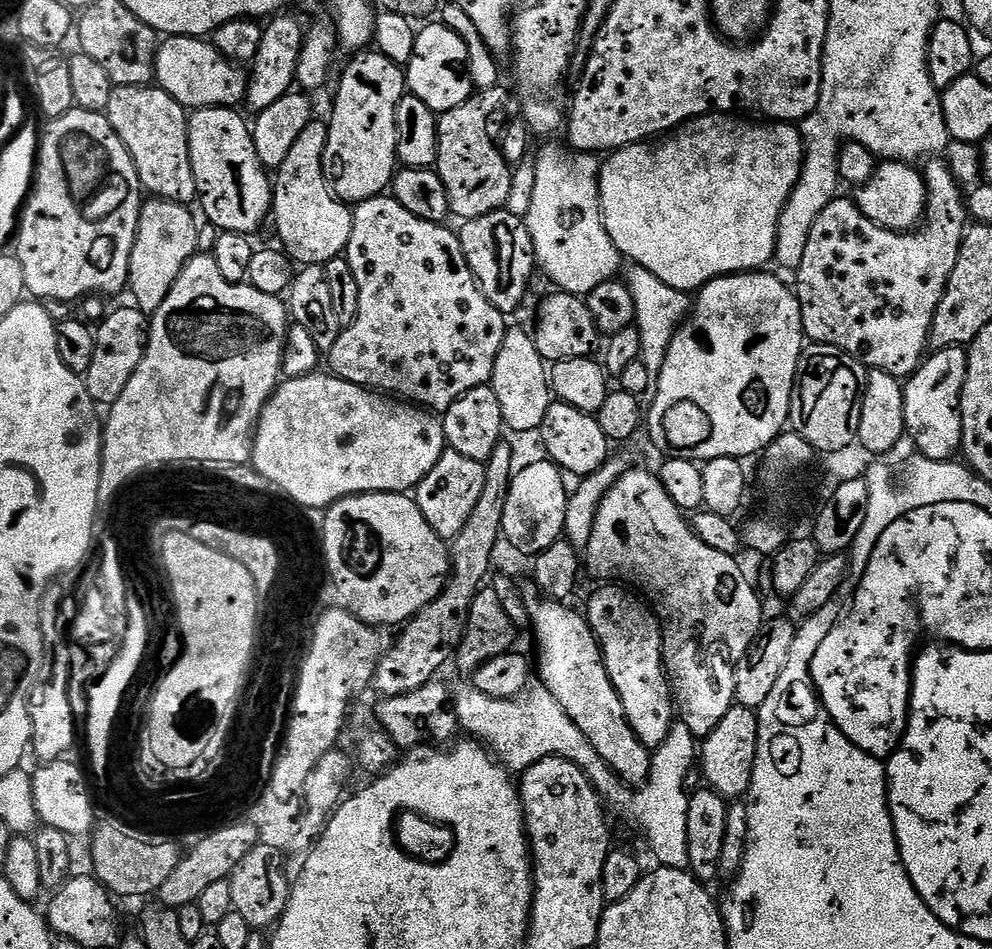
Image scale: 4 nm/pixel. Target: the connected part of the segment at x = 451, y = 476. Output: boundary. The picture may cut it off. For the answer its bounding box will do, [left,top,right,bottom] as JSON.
[414,450,486,542]

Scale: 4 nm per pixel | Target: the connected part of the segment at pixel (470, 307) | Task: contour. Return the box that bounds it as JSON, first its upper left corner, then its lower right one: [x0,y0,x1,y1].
[327,194,506,414]

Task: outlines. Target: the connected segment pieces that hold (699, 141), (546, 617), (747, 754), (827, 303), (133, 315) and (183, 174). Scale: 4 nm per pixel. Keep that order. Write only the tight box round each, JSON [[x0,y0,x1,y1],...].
[[600,114,804,294],[523,582,653,786],[702,707,758,798],[794,159,970,378],[83,306,150,406],[106,84,197,206]]

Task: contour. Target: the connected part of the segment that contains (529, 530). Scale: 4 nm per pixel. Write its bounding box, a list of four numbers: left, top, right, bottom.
[502,458,570,558]

